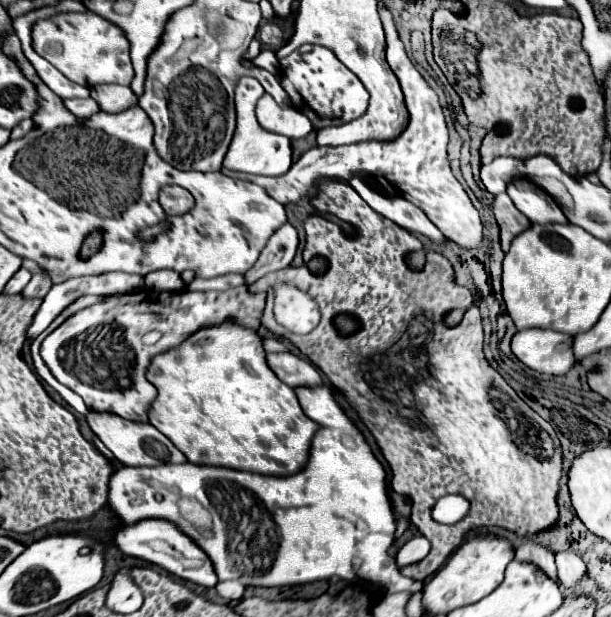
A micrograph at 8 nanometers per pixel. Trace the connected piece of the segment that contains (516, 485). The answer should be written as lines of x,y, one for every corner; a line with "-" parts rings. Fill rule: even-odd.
334,179
322,181
318,195
312,199
316,215
306,219
304,225
304,265
268,273
250,287
250,293
268,295
260,325
278,337
292,341
316,367
320,367
332,381
332,385
346,397
348,405
354,409
370,435
376,439
378,449
392,469
392,489
410,499
410,521
432,543
432,551
424,561
402,567
400,573
416,581
426,581
442,567
442,563
462,543
462,537
470,529
482,525
498,525
518,535
526,535
552,527
558,517
556,489
562,475
562,449
556,431
552,431
552,425
536,415
526,403
522,403
522,411
526,413
526,429
530,433
524,437
522,445
516,445
512,441
510,429
490,401
490,391
500,389
504,393
510,393
512,399
520,399
502,379
502,375
494,371
486,361
482,353
480,311
474,303
472,291
454,283
450,261
442,255
428,253
426,265
418,271
412,269
408,265
408,255
422,249
422,243
410,231
392,223
390,219
380,217
380,221
378,213
372,213
374,209
370,209
368,203
364,203
364,199
350,185
336,183
338,181
-
324,213
336,215
336,219
324,219
-
276,281
286,281
298,287
318,303
322,321
314,331
310,331
308,335
294,335
290,331
284,331
274,321
272,285
-
454,309
464,311
462,321
456,325
448,319
-
450,493
462,495
470,501
468,515
456,525
434,523
430,517
434,503

